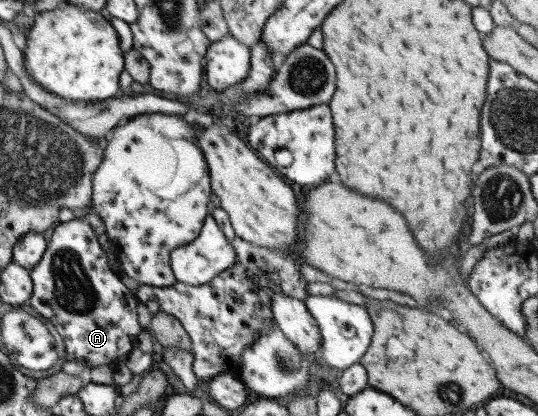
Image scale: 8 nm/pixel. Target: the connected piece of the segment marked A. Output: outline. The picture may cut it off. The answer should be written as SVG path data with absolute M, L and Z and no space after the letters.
M74 218L66 223L57 223L46 234L47 244L44 253L41 255L40 261L36 262L36 265L29 270L29 276L31 279L31 296L28 303L30 307L40 313L44 319L48 319L54 326L54 329L58 332L58 335L62 338L64 343L64 351L66 353L66 360L83 359L88 364L88 368L96 368L100 366L113 366L117 360L123 360L128 352L132 349L132 343L136 339L142 328L136 320L136 306L139 304L139 300L135 296L134 292L126 288L122 282L120 282L117 272L112 271L106 264L105 252L100 248L96 235L94 235L90 225L84 219Z

